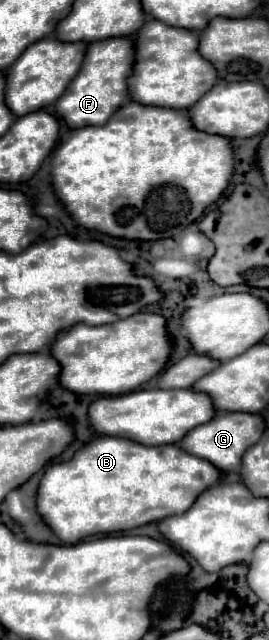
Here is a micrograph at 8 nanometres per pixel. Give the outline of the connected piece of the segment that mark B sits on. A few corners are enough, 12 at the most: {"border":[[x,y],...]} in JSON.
{"border":[[104,435],[52,463],[64,543],[190,509],[220,481],[180,445]]}

